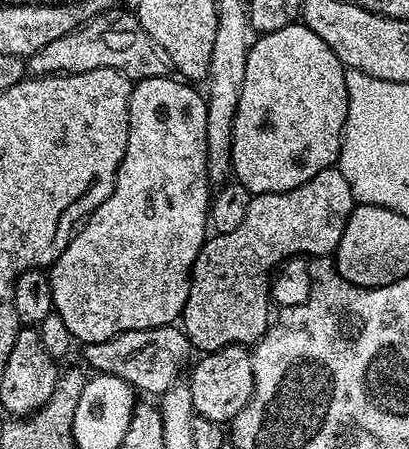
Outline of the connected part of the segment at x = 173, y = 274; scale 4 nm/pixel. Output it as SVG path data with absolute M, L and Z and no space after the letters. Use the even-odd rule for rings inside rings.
M148 76L146 80L134 83L133 93L129 99L129 133L127 134L127 150L123 154L123 162L117 171L117 181L113 192L94 212L88 213L85 225L72 233L67 250L59 254L59 258L48 269L47 275L53 295L53 311L63 318L67 330L71 330L74 341L82 345L107 342L107 338L115 338L127 330L147 330L159 326L170 326L180 317L187 302L189 293L189 277L193 275L193 263L199 250L205 245L207 229L210 227L209 206L211 203L211 185L207 174L207 106L206 97L196 92L192 83L181 78L167 76Z

